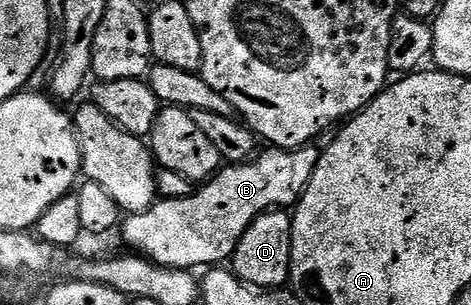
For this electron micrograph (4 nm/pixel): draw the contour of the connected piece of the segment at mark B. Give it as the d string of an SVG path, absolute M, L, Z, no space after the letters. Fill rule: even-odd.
M317 144L302 145L299 149L275 149L266 147L248 161L226 163L205 182L186 197L167 197L155 200L152 207L143 213L131 213L121 222L120 234L133 252L148 258L156 265L169 269L198 271L201 265L218 267L233 258L244 231L262 213L274 210L289 210L298 204L302 193L314 174L314 168L322 158L322 149Z

